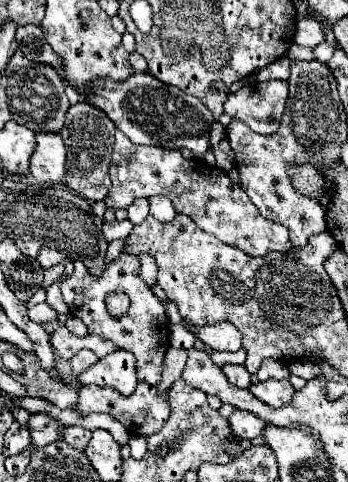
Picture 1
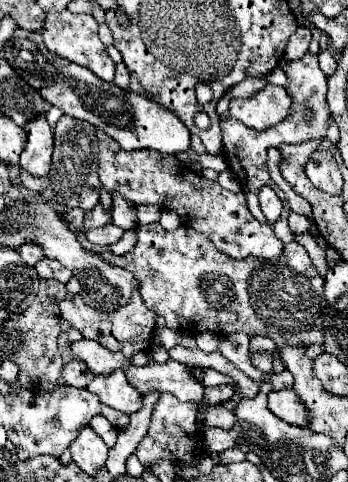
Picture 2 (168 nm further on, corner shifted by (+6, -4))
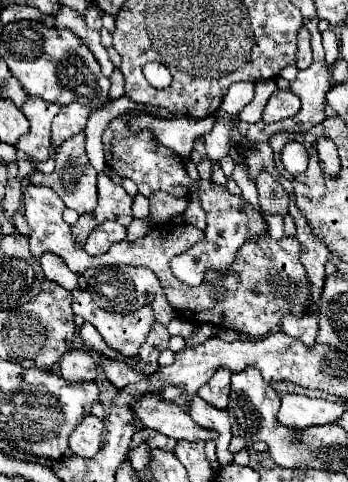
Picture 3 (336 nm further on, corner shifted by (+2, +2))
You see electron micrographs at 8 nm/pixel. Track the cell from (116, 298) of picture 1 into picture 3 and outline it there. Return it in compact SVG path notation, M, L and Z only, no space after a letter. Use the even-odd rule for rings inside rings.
M114 266L114 268L90 268L82 274L88 282L88 292L92 296L92 300L108 310L108 312L116 312L116 314L128 314L138 310L140 306L152 306L154 310L154 318L160 324L168 324L176 312L172 310L172 306L168 304L158 278L154 276L152 270L144 268L144 266Z

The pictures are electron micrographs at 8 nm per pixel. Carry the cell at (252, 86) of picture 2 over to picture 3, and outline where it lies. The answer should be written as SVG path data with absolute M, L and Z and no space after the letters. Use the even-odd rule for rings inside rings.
M252 82L232 84L228 94L224 96L224 102L220 108L232 116L238 116L244 110L244 106L252 102L252 96L254 96L254 84Z

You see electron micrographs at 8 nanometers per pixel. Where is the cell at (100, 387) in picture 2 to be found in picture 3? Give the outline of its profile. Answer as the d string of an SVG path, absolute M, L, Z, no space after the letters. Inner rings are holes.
M144 396L142 402L136 404L136 416L146 428L156 430L174 440L208 442L208 440L218 438L214 430L204 430L202 426L198 426L190 418L190 414L184 412L180 406L176 406L174 402L156 398L156 396Z

